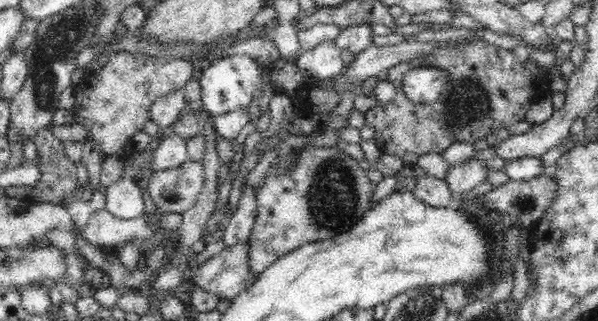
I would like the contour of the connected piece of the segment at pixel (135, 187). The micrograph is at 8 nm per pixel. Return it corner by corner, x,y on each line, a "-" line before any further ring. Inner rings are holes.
119,178
106,189
105,208
115,218
133,219
143,214
145,199
138,181

